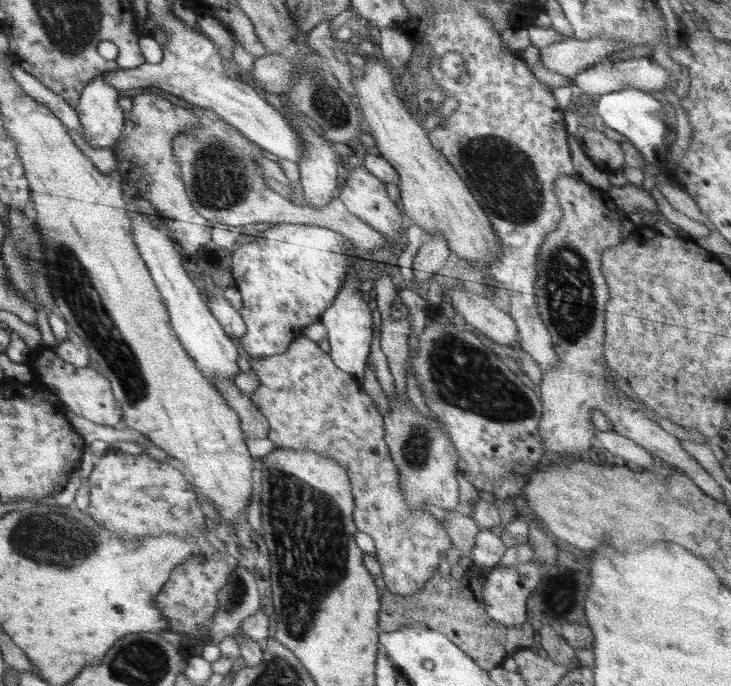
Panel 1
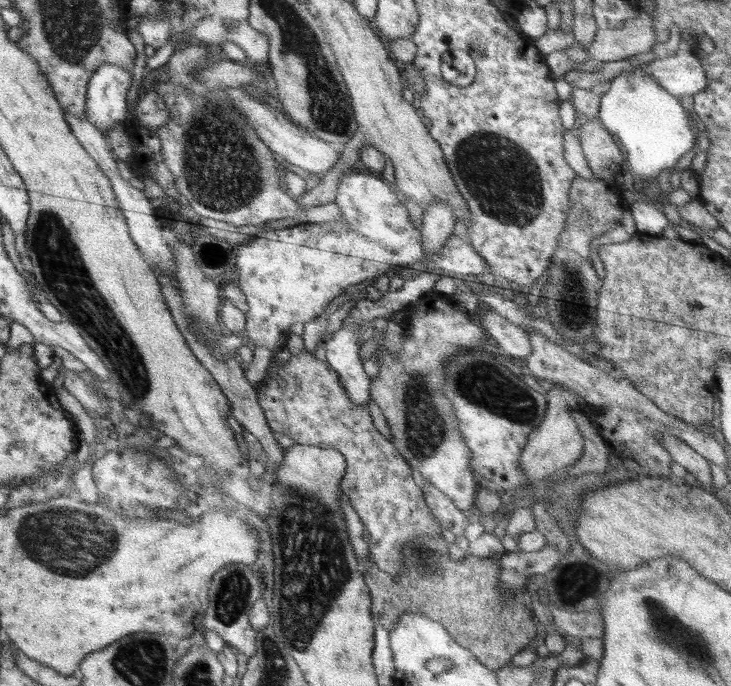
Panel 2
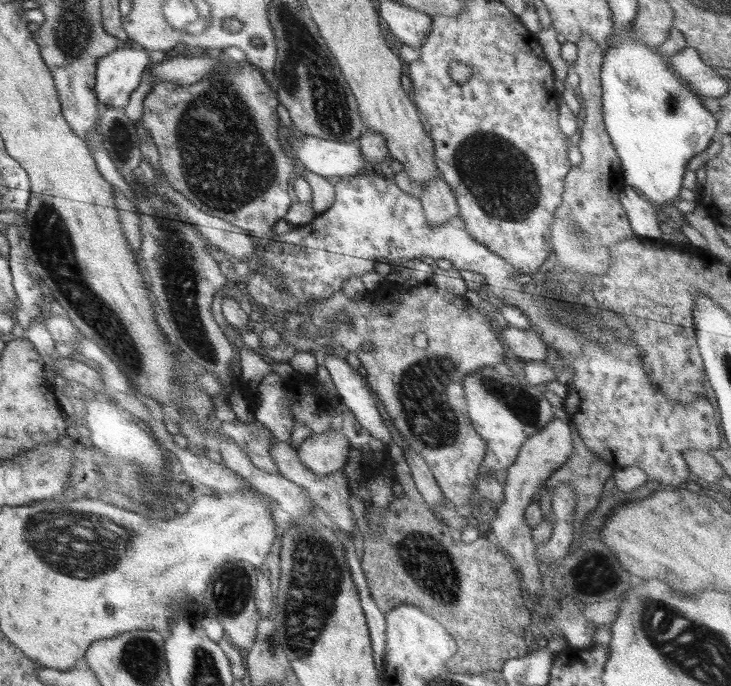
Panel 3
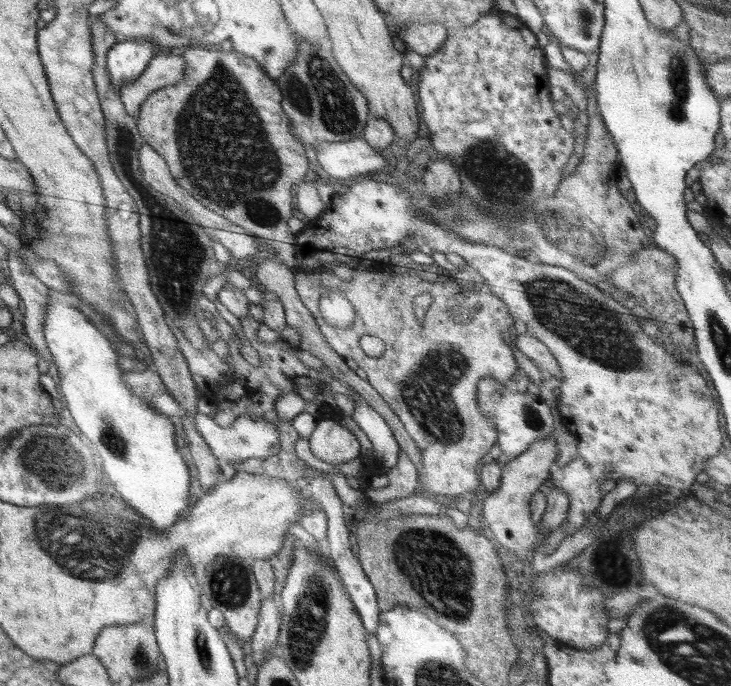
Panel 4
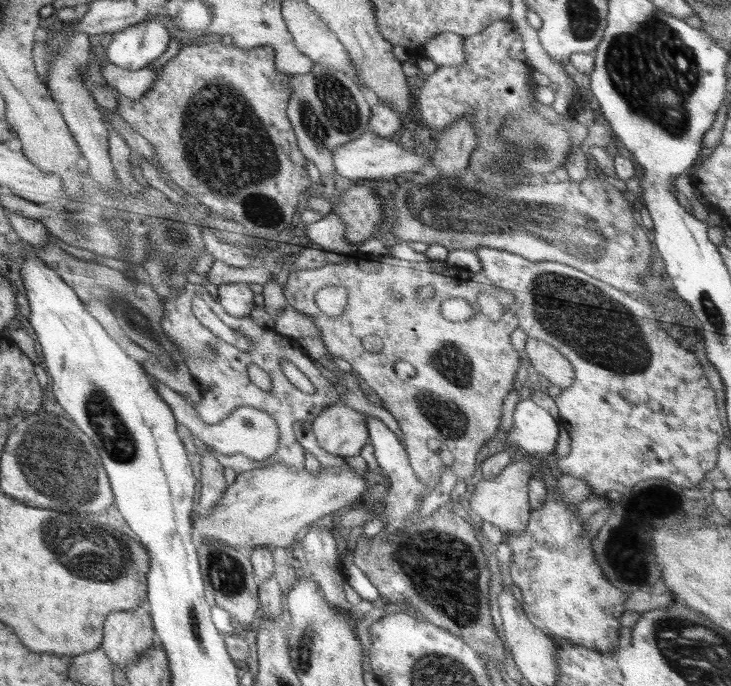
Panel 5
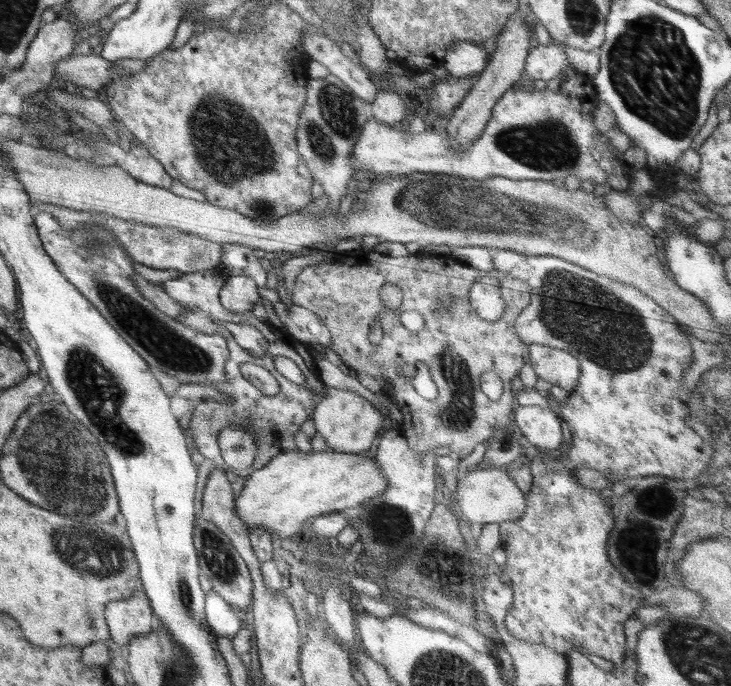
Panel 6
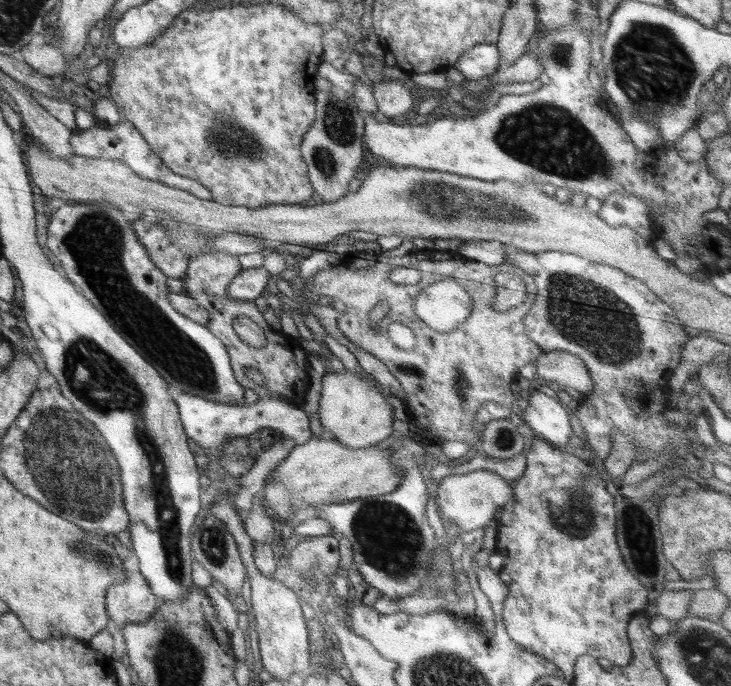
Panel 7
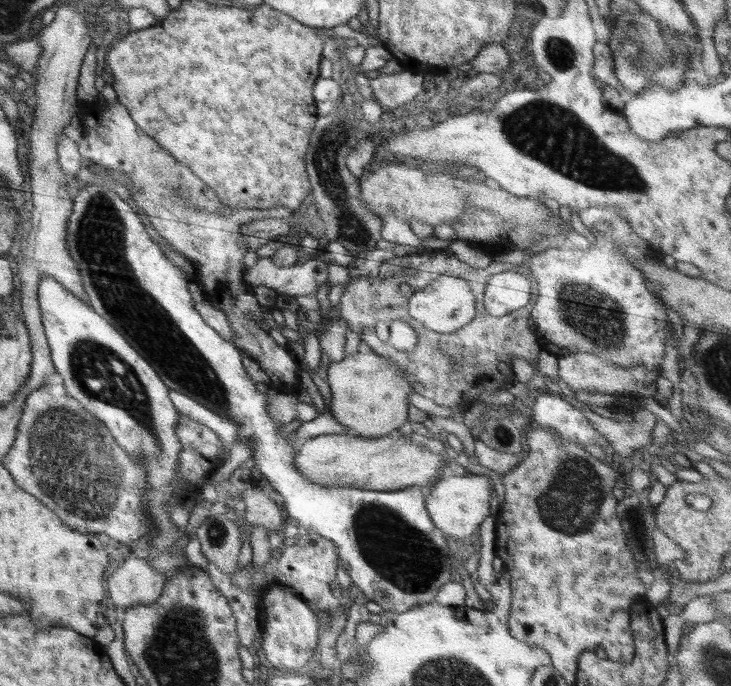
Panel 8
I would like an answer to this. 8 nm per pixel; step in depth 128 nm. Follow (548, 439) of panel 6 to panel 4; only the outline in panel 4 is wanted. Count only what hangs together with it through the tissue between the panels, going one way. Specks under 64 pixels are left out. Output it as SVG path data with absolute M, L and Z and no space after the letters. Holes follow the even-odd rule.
M486 378L478 386L477 392L478 409L482 416L494 423L498 431L497 443L500 452L506 454L510 460L521 455L534 441L549 437L553 433L554 416L535 389L520 393L510 386L499 392L498 382L494 378Z

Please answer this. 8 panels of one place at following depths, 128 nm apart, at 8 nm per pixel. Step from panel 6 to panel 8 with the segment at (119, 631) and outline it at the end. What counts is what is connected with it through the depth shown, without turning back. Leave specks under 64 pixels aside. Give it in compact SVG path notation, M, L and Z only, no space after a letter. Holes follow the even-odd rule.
M123 558L106 577L107 593L115 608L152 604L162 594L167 577L156 572L149 559Z

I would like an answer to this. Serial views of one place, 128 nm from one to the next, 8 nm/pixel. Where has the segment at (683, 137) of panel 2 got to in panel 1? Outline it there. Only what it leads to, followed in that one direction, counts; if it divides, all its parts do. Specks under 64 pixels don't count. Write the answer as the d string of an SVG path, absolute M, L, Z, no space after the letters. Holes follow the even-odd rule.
M625 88L609 92L598 99L596 110L604 124L626 136L646 162L661 165L670 148L670 145L664 141L667 127L666 111L660 101L650 95L650 91Z

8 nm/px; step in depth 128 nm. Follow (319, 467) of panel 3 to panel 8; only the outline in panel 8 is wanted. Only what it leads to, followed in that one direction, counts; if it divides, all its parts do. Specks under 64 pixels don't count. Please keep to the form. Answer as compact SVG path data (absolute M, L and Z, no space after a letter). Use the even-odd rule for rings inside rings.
M363 346L358 353L345 357L340 362L331 362L327 384L331 392L332 417L350 430L348 434L382 438L404 430L410 405L407 396L413 393L410 381L400 367L390 365L390 362L372 349Z

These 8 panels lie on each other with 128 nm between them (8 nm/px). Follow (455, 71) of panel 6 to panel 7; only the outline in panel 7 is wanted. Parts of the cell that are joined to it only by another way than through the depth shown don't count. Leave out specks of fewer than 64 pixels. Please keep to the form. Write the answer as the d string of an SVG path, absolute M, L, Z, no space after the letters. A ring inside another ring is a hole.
M484 43L477 44L470 50L467 50L453 66L466 79L478 80L483 76L491 76L497 72L497 66L500 61L498 47L495 43Z

